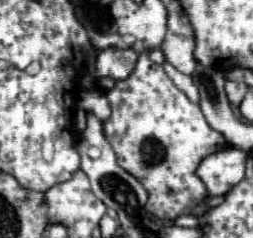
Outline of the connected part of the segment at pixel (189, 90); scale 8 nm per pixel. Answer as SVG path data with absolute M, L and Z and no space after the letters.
M164 62L164 70L168 72L168 76L174 80L174 84L194 102L194 104L198 104L200 102L200 94L198 94L198 88L194 86L194 82L192 82L192 78L190 76L186 76L186 74L182 74L182 72L178 72L172 64L168 64L168 62Z

